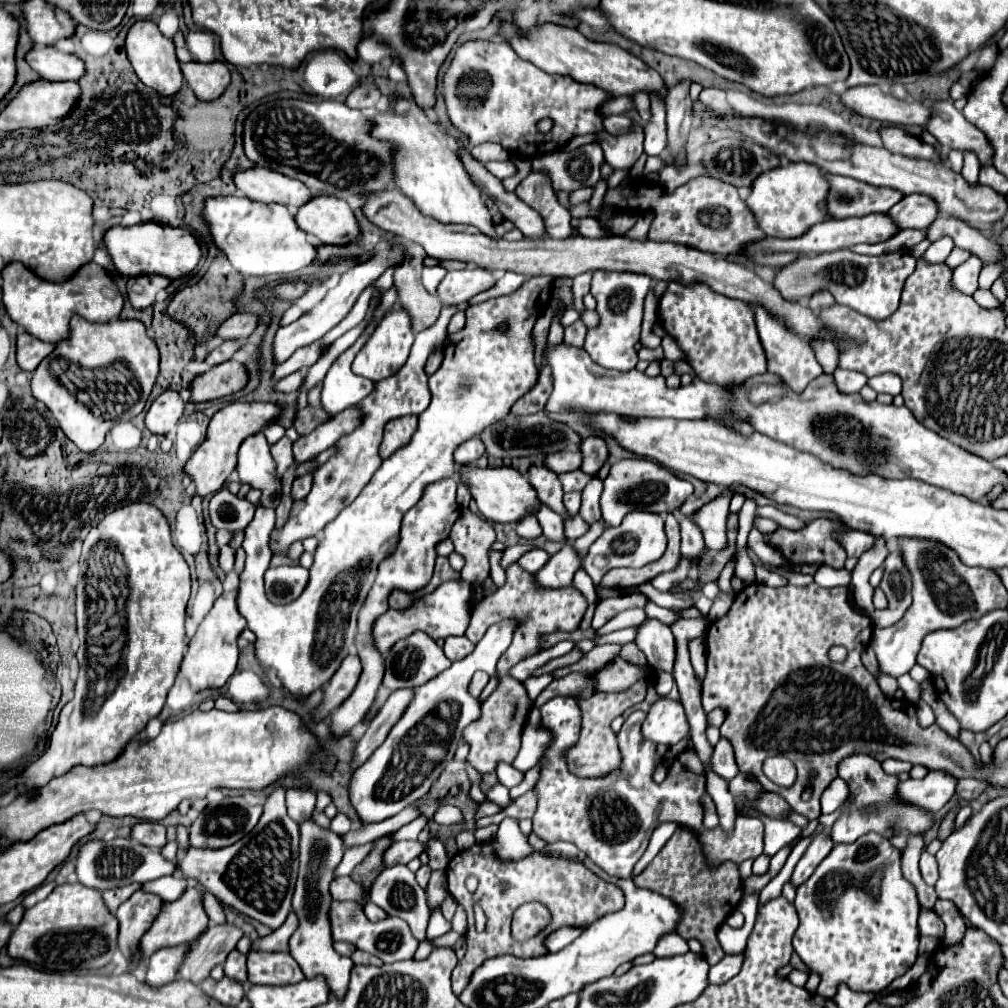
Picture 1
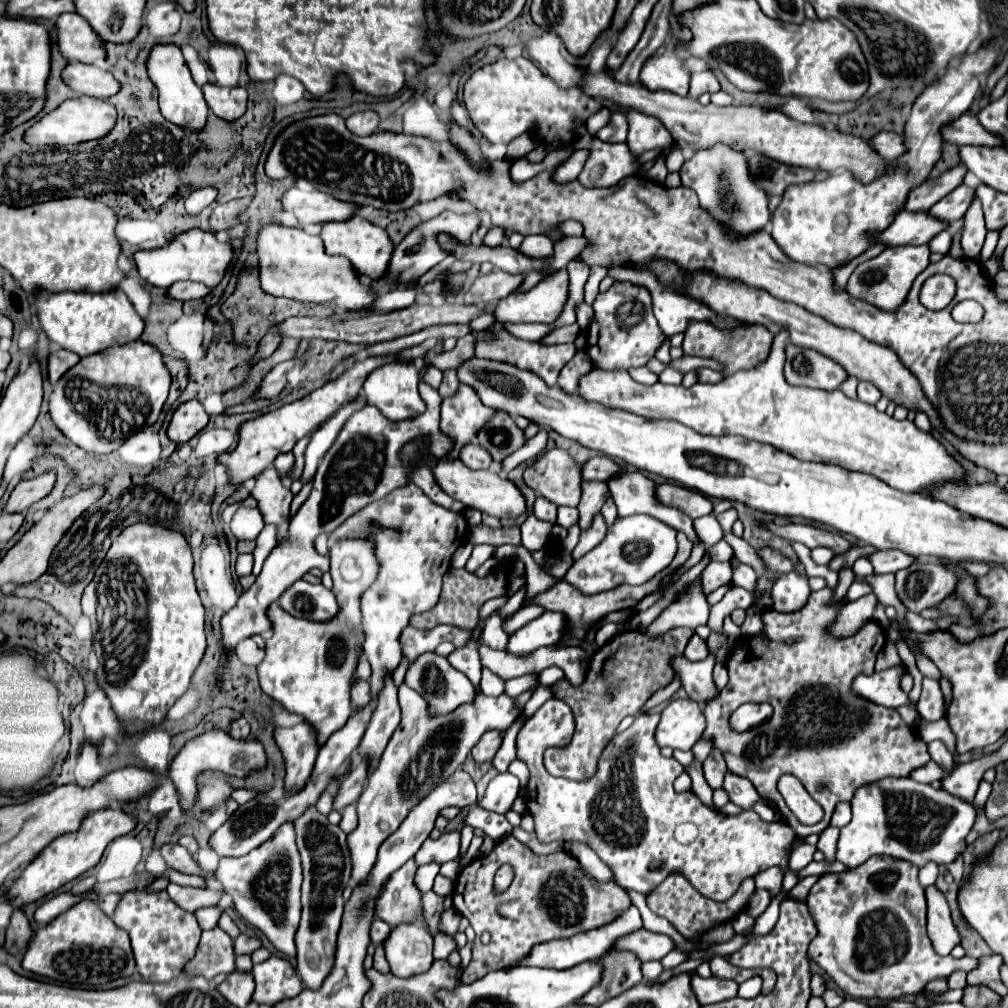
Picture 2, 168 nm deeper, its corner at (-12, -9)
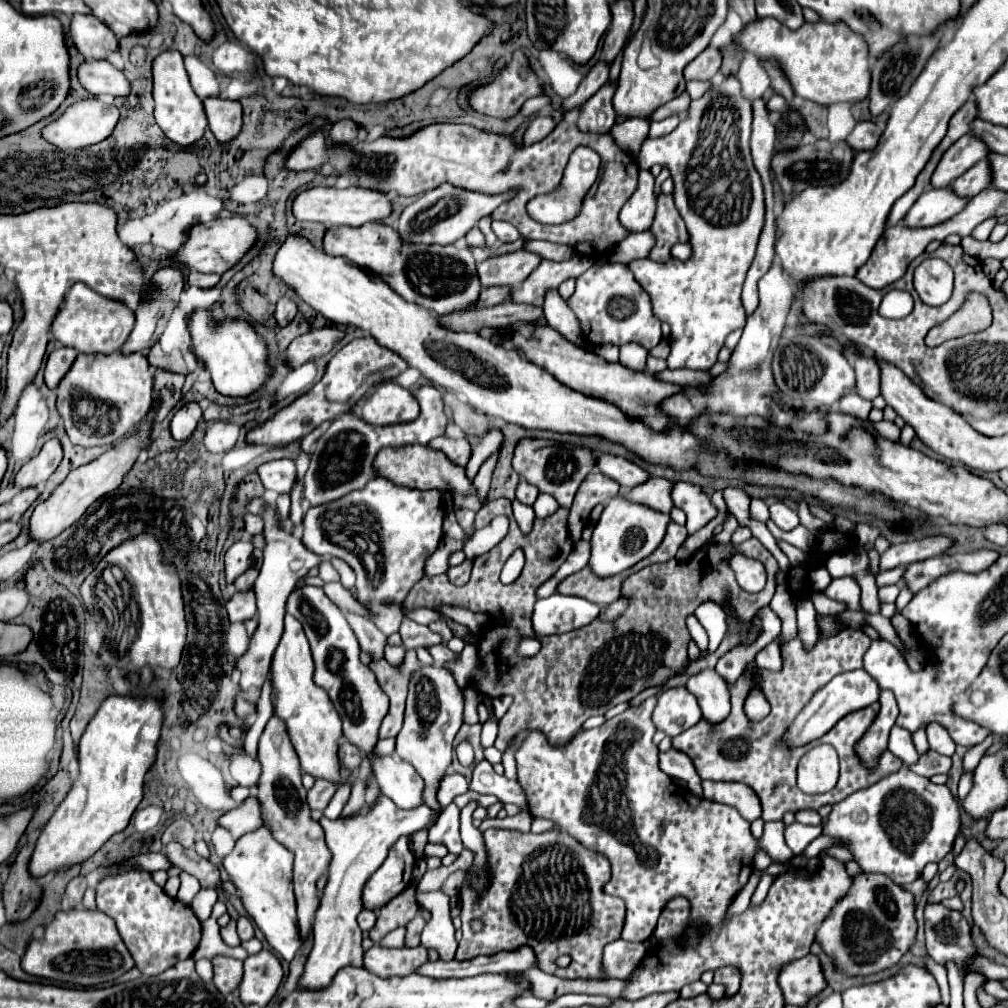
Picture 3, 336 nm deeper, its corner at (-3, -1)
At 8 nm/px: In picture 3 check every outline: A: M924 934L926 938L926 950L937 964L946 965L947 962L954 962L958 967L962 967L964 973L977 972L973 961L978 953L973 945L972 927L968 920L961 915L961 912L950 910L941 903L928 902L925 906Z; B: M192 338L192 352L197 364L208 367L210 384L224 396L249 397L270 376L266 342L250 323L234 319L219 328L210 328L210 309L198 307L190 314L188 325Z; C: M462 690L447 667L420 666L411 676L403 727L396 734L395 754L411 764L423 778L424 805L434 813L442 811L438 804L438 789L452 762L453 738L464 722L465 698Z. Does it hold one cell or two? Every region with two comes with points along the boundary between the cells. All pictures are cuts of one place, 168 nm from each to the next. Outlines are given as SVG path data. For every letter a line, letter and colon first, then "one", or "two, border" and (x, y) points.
A: one
B: one
C: one

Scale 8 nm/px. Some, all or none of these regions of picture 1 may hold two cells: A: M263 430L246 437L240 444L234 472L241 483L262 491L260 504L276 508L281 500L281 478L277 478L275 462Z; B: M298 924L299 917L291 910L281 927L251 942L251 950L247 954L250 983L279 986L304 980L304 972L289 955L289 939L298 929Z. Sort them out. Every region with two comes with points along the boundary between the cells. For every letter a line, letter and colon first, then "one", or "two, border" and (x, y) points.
A: one
B: two, border (251, 950), (270, 951), (288, 953)

